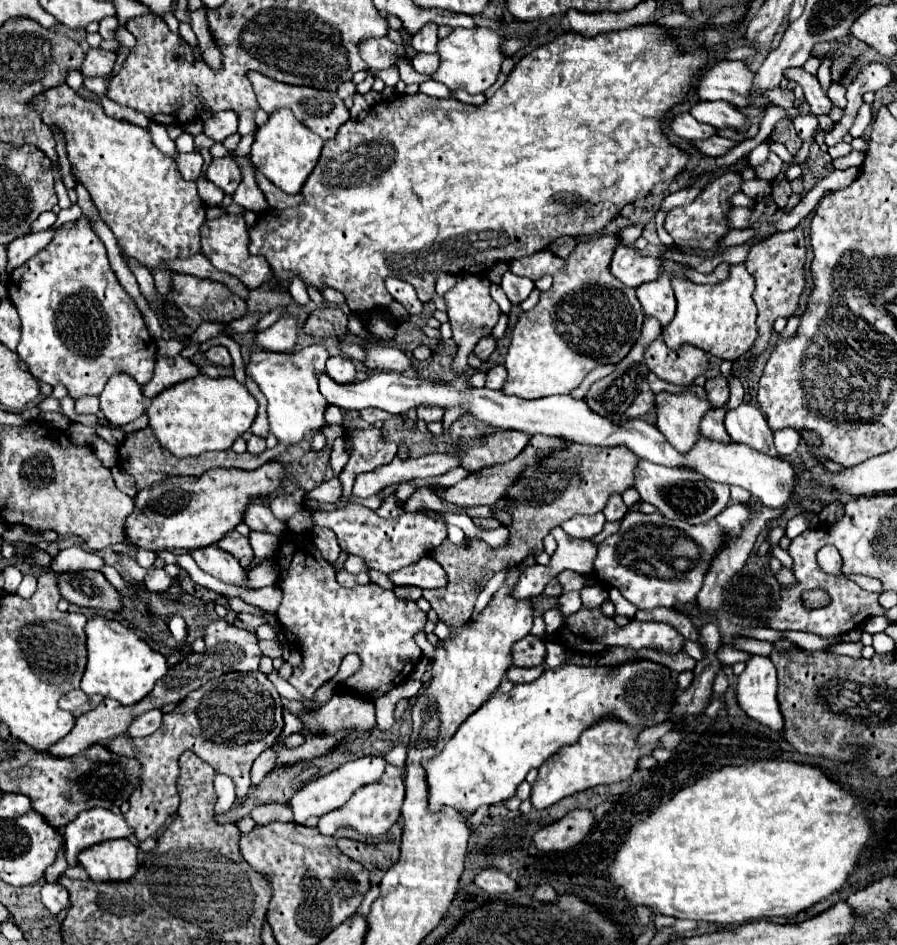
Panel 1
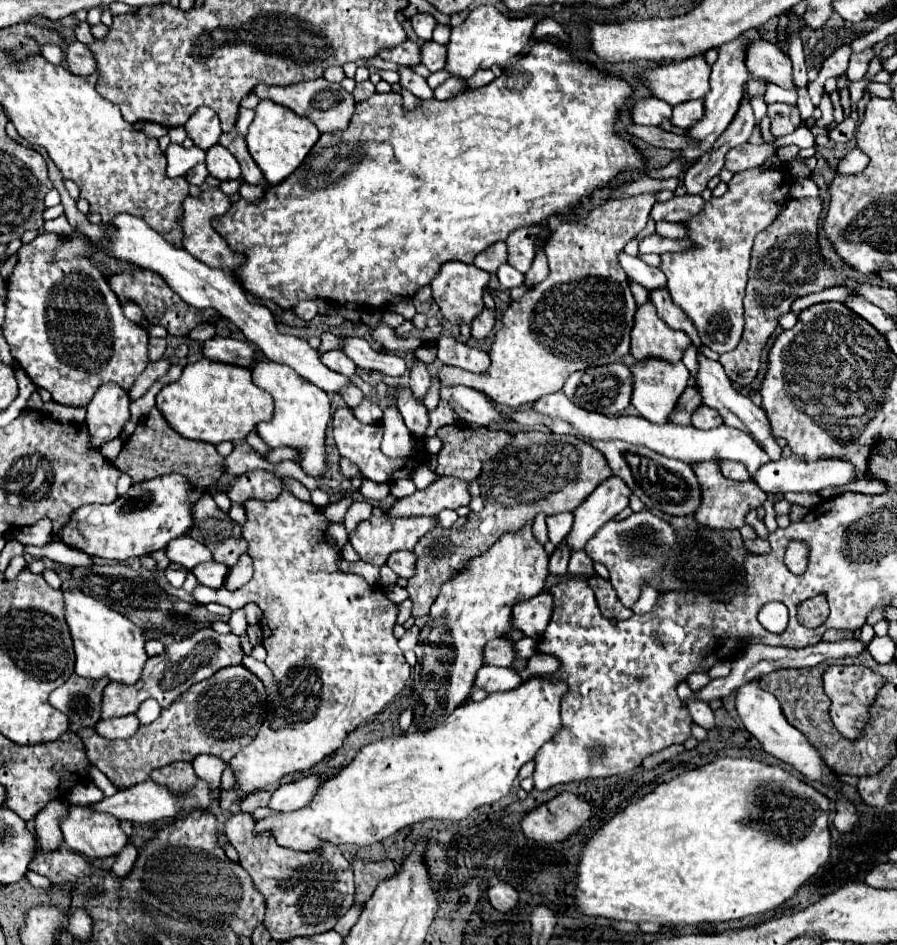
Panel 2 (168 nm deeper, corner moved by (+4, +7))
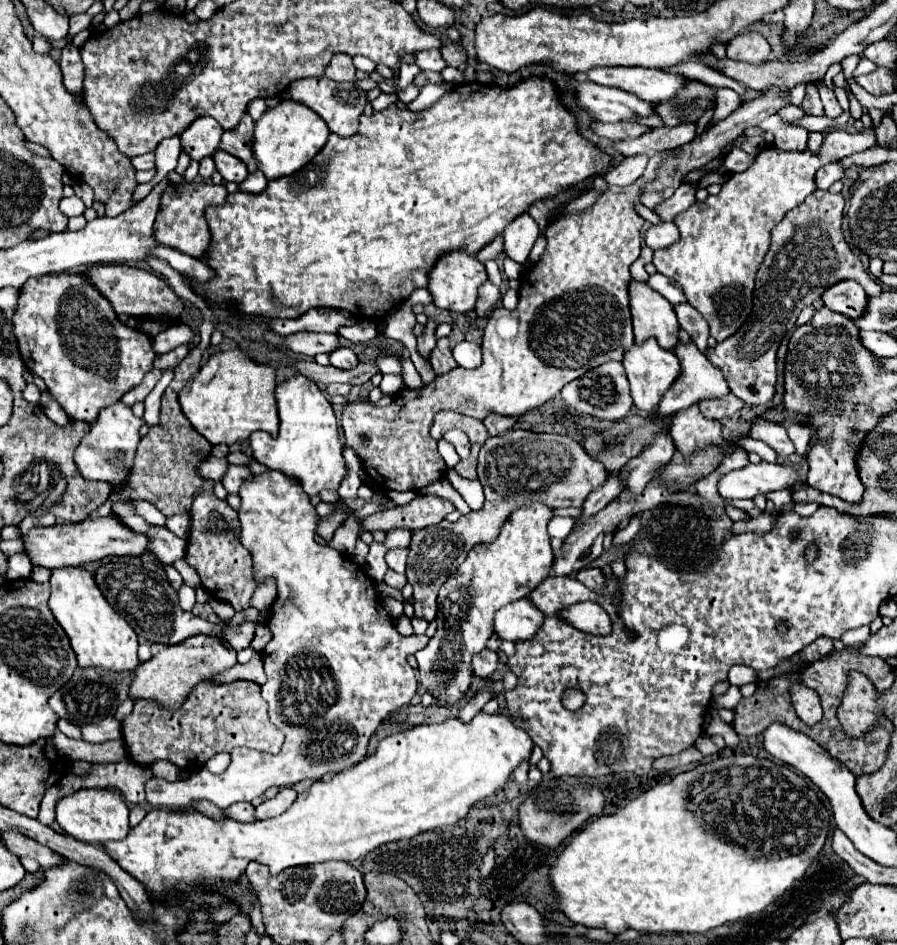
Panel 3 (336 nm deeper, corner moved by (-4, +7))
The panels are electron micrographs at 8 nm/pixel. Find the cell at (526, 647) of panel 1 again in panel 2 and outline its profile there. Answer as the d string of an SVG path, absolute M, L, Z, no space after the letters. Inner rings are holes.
M503 637L493 639L483 649L483 665L495 665L495 667L509 667L515 659L513 641L507 641Z

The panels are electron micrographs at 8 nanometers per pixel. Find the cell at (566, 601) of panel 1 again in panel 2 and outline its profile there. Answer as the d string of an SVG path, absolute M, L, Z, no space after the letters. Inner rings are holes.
M547 591L513 605L511 613L511 627L519 629L525 637L537 639L545 631L545 625L549 623L553 597L549 597Z

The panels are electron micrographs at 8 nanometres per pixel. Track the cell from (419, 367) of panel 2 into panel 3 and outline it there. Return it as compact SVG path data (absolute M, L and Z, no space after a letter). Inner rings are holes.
M427 321L423 335L417 337L417 349L419 349L419 353L421 353L421 357L425 361L429 361L429 355L431 355L435 343L437 343L437 339L435 339L435 327L437 327L435 321Z

